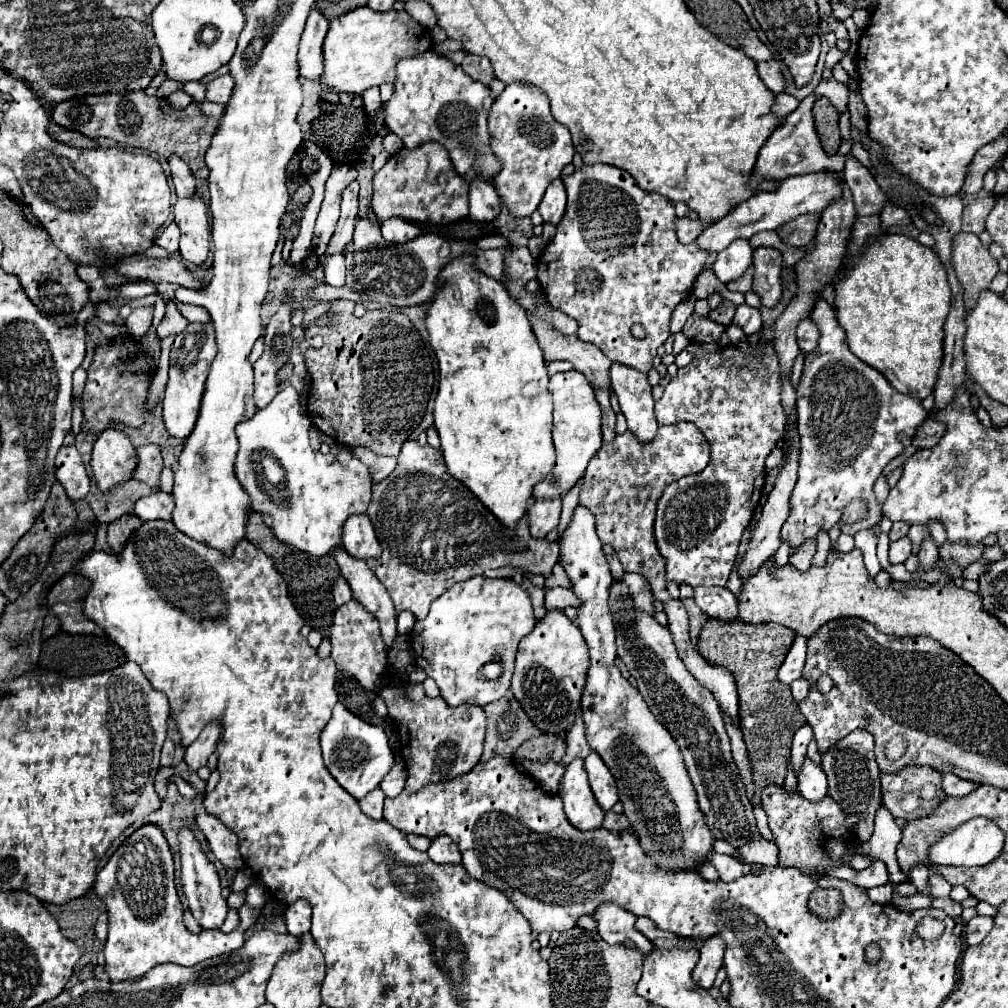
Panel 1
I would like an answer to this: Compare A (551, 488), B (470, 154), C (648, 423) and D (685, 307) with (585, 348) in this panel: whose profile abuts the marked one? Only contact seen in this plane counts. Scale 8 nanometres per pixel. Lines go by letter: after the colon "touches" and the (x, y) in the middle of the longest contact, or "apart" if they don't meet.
A: touches (585, 376)
B: apart
C: touches (609, 376)
D: apart

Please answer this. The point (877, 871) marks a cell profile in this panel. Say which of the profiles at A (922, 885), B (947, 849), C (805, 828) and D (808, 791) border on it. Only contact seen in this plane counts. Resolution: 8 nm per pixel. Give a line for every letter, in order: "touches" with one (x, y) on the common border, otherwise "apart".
A: apart
B: apart
C: touches (835, 867)
D: apart

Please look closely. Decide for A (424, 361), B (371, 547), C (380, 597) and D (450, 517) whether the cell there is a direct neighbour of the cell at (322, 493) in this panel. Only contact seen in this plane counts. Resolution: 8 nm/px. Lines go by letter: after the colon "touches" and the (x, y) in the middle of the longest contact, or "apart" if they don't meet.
A: touches (310, 419)
B: touches (344, 524)
C: touches (335, 547)
D: touches (371, 498)

